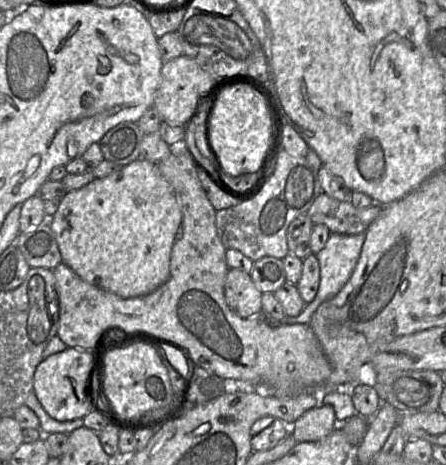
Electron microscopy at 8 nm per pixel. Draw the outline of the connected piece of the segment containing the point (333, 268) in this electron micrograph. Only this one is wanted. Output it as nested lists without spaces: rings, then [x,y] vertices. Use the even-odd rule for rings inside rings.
[[[366,232],[354,235],[331,233],[324,248],[316,253],[320,283],[315,298],[297,317],[285,315],[282,324],[309,324],[317,308],[334,297],[349,280],[359,259]]]

